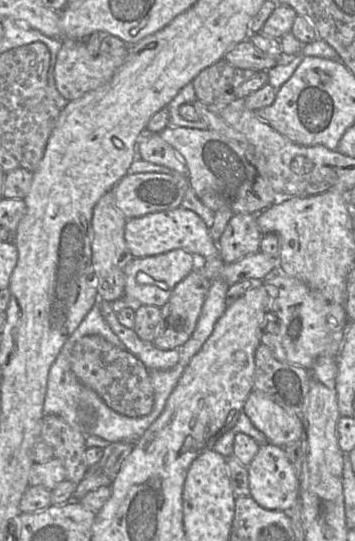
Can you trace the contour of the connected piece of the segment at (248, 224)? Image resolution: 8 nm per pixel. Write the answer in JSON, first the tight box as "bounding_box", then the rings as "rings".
{"bounding_box":[218,214,261,263],"rings":[[[235,214],[218,240],[219,256],[234,263],[260,251],[261,232],[256,215]]]}

